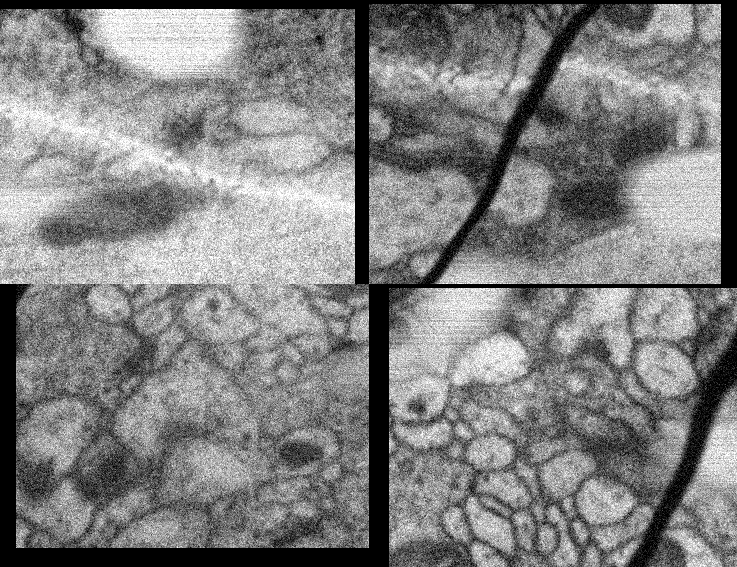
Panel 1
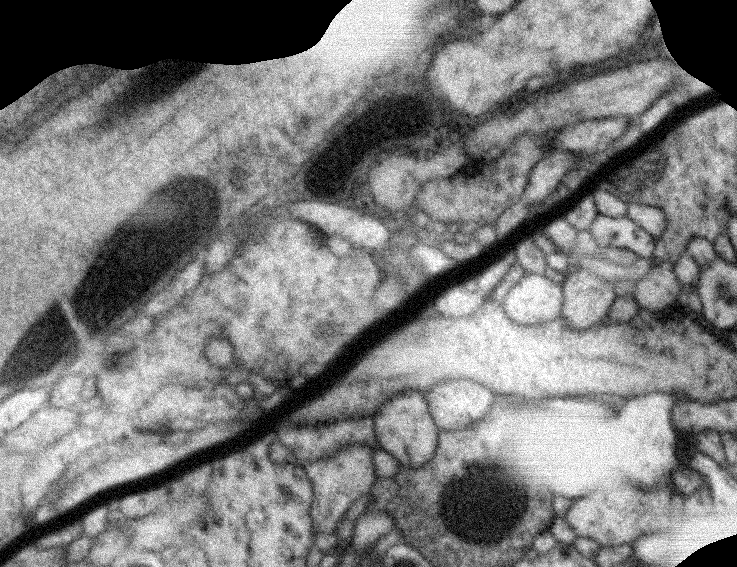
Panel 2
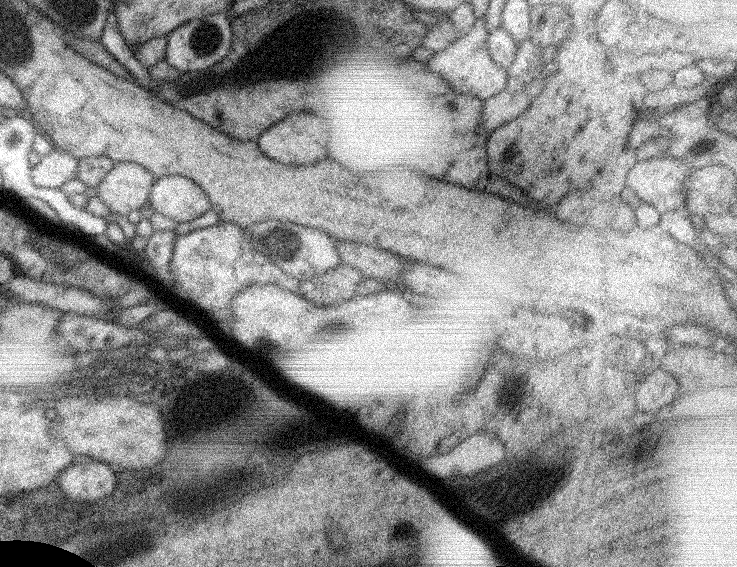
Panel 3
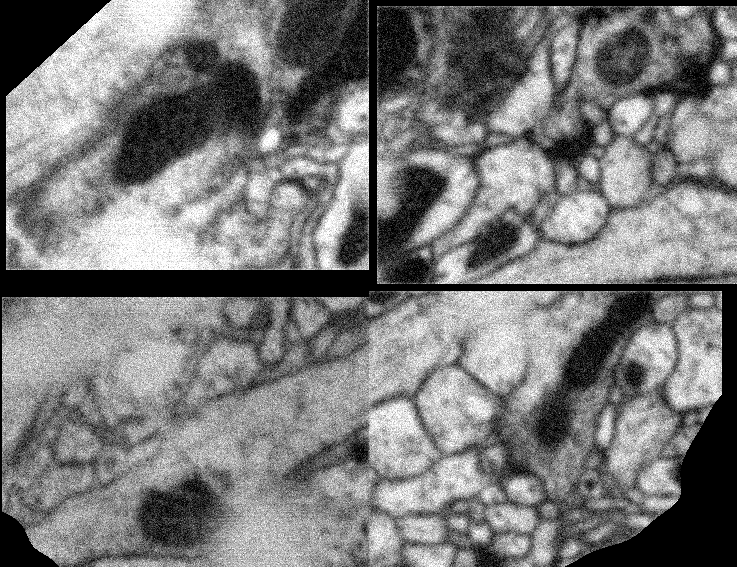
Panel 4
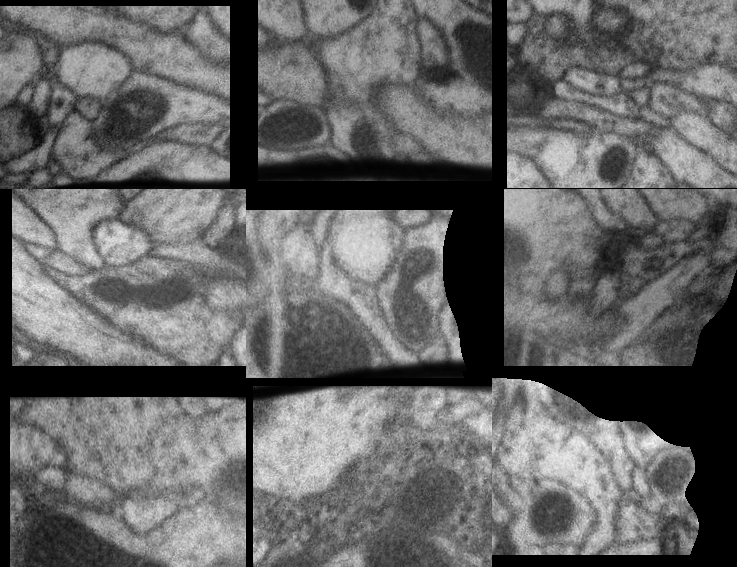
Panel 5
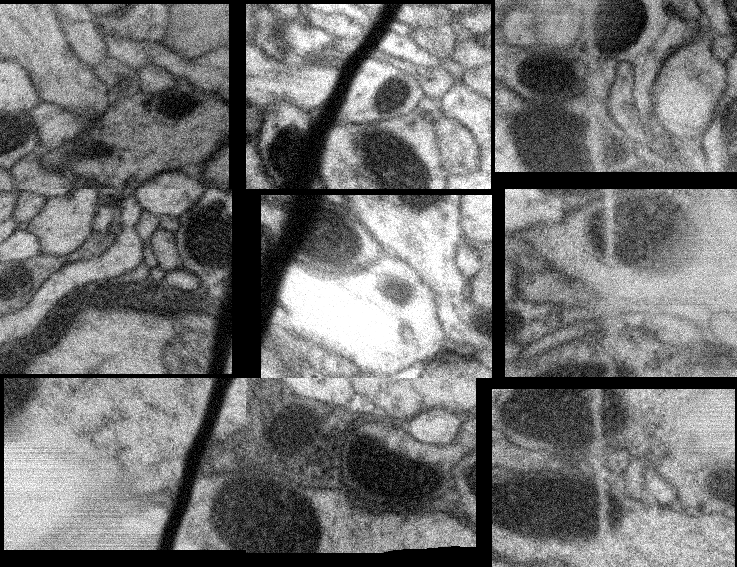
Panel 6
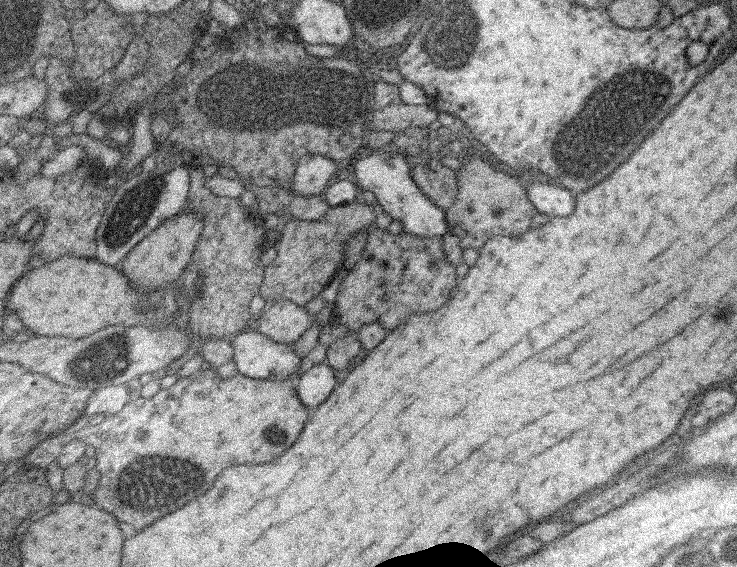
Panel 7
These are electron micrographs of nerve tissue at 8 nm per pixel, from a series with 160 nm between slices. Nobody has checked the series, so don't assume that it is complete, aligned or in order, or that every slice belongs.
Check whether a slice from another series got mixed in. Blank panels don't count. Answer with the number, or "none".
7

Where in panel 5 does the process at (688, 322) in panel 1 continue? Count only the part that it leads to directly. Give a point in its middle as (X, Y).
(66, 193)

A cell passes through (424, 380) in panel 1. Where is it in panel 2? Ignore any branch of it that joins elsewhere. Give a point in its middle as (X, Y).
(726, 293)

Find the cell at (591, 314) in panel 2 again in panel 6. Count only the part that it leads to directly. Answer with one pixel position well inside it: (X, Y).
(63, 223)

